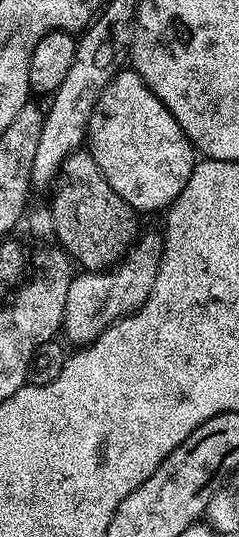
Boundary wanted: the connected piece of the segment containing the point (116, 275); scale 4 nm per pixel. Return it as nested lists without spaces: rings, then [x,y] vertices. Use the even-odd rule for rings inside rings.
[[[141,231],[132,247],[111,268],[106,268],[103,272],[84,270],[73,275],[70,294],[66,296],[66,310],[62,325],[63,335],[68,335],[76,343],[76,346],[90,344],[121,316],[137,312],[152,293],[154,278],[158,278],[163,253],[163,231]]]

